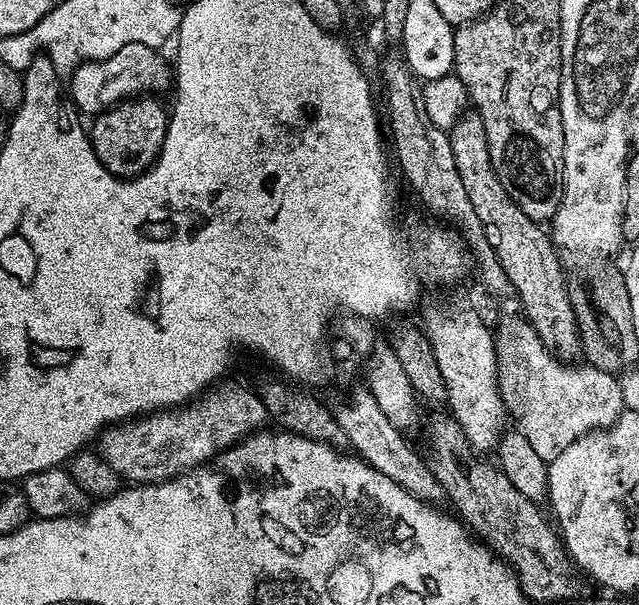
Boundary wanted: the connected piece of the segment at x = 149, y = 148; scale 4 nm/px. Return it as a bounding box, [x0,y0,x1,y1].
[90,96,169,178]

